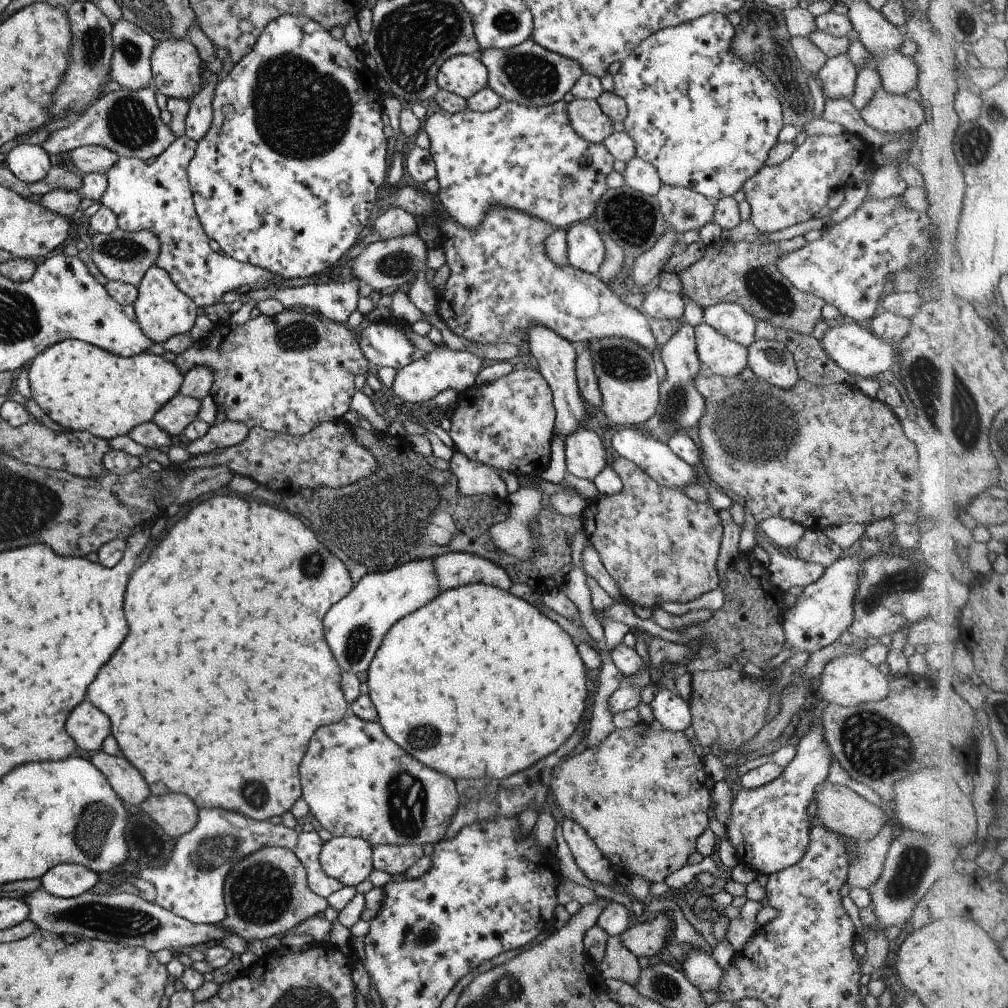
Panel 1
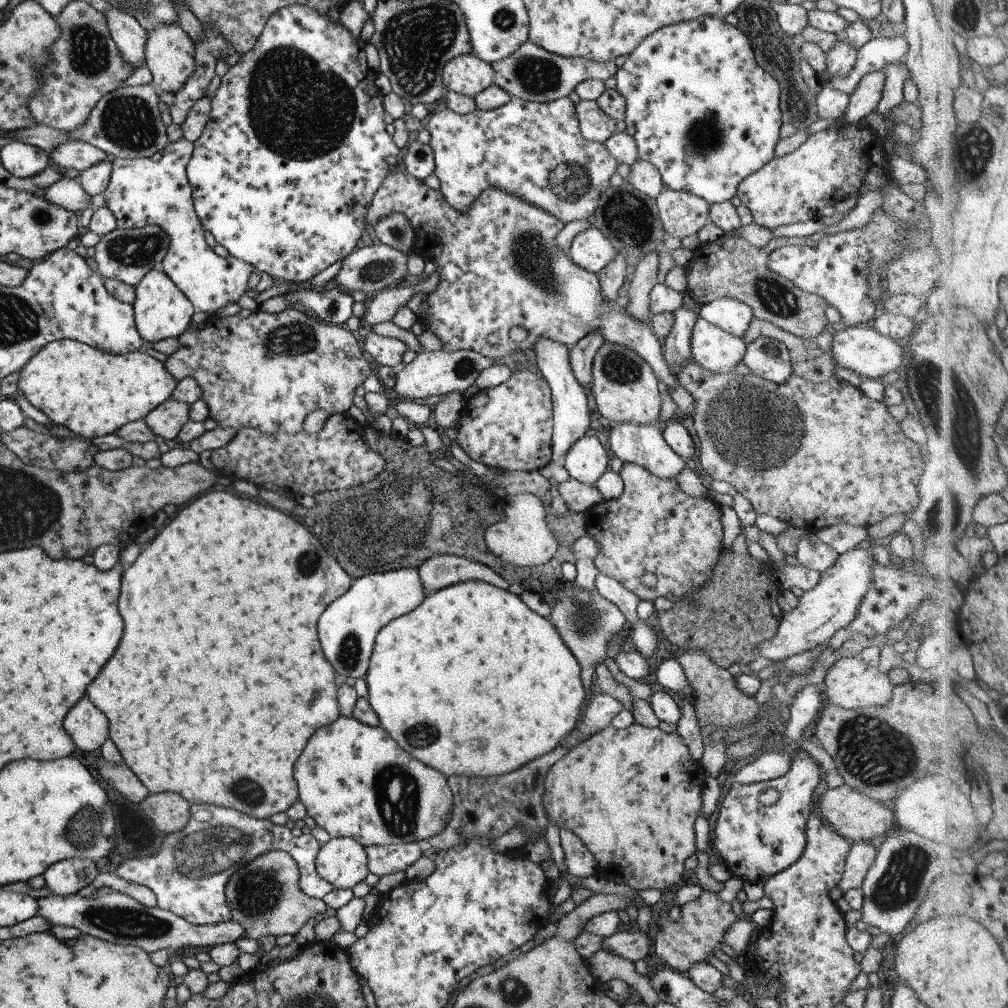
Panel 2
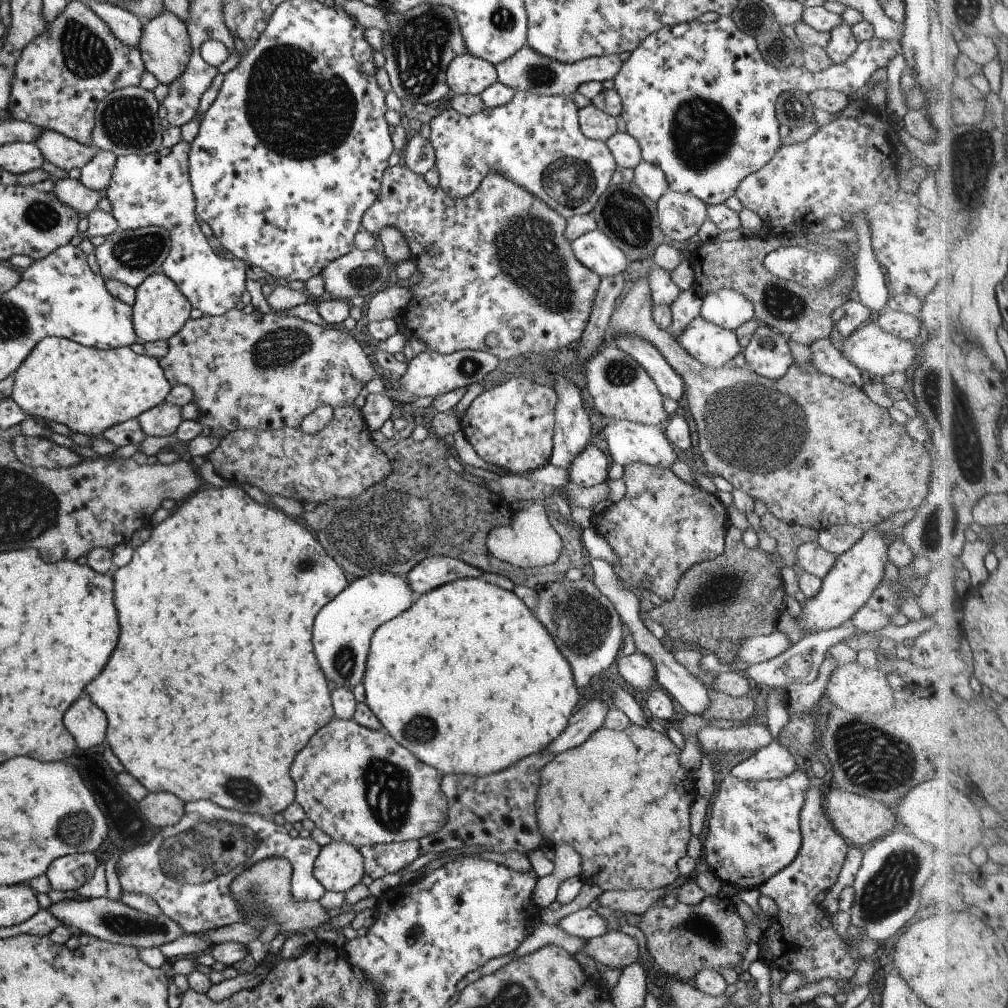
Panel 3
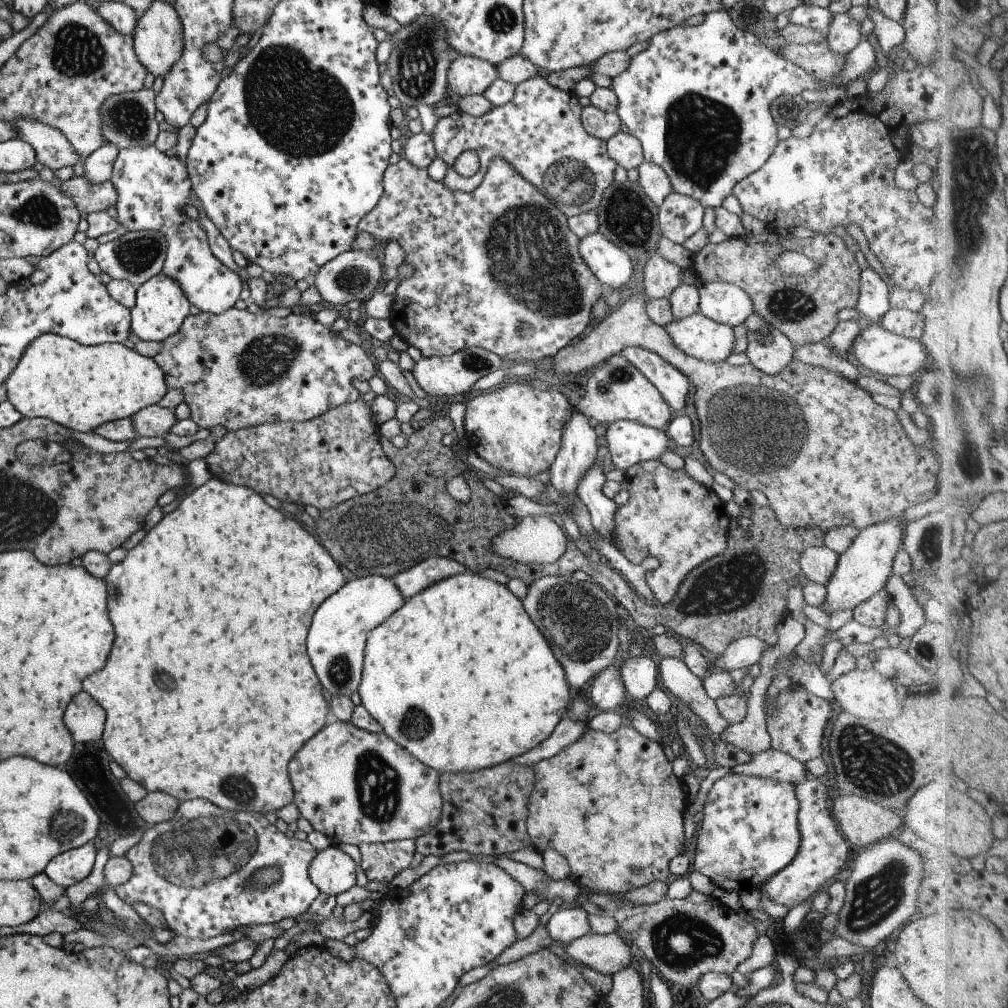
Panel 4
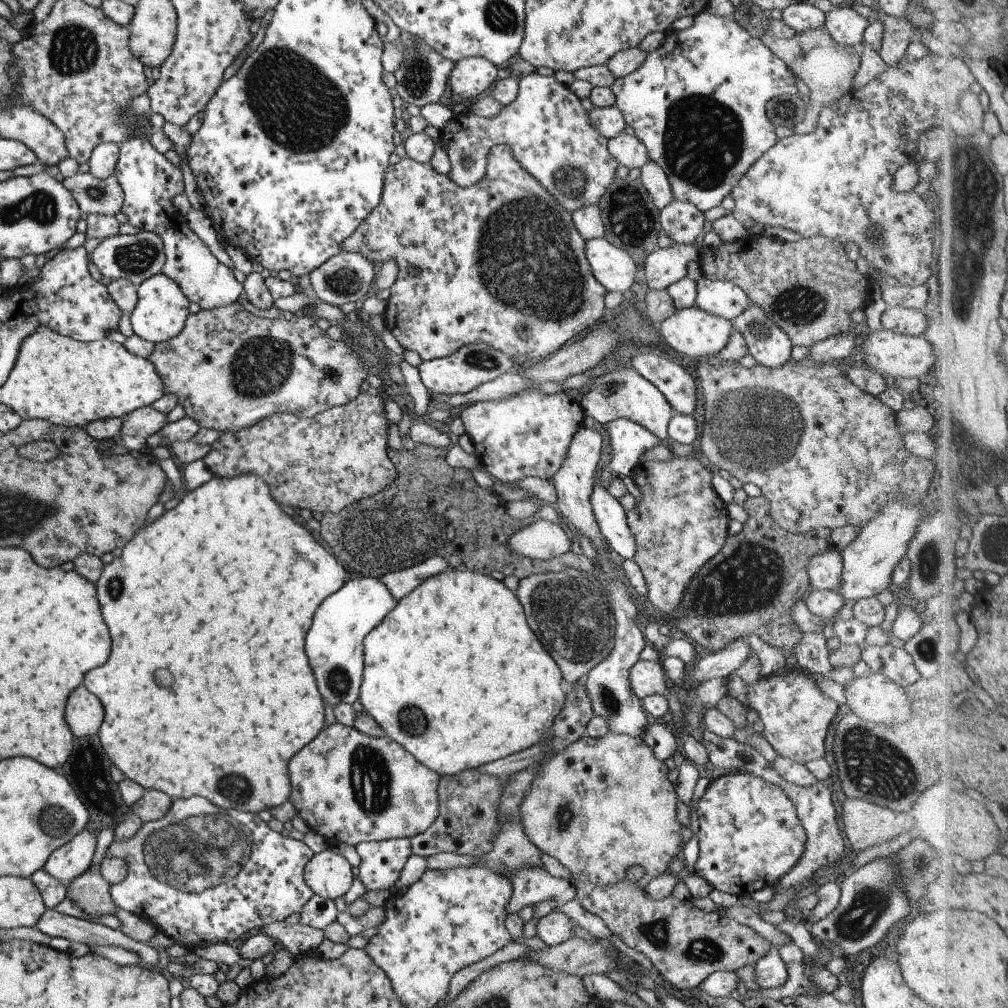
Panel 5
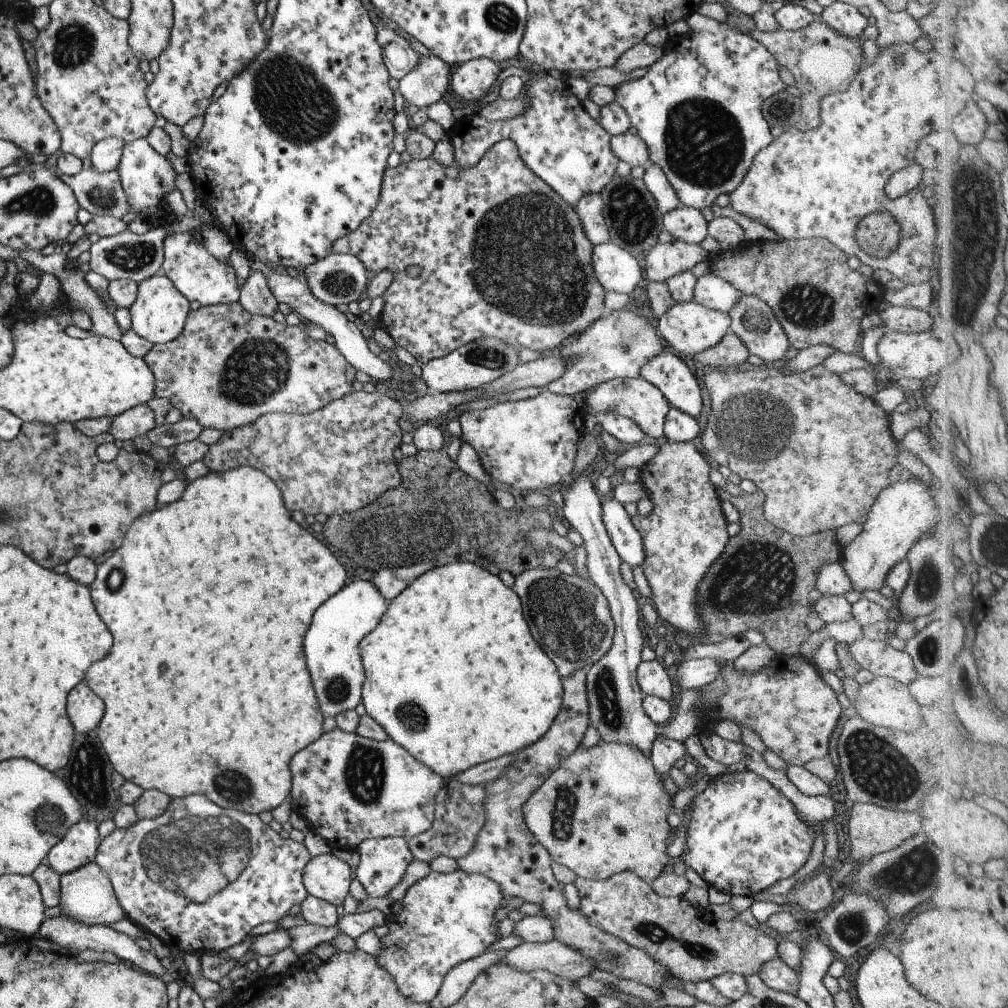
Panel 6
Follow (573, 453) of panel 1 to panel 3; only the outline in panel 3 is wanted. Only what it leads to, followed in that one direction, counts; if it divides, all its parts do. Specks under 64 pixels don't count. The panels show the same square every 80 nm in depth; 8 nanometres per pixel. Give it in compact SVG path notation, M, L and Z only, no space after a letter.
M593 443L580 452L568 466L568 480L580 487L593 487L607 478L608 465L603 452Z

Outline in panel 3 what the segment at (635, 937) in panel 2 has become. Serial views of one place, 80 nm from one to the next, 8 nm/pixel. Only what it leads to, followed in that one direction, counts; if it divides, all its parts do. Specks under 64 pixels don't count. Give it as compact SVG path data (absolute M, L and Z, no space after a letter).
M610 930L588 939L581 953L607 968L620 970L639 959L635 937L621 933L620 930Z

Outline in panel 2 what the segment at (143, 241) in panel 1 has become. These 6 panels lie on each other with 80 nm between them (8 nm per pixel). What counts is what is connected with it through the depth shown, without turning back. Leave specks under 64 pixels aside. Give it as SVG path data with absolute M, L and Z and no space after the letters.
M147 225L128 230L115 228L105 236L100 236L99 241L91 250L101 277L117 279L134 287L148 270L162 270L161 261L164 259L167 246L168 237L165 232L158 226Z

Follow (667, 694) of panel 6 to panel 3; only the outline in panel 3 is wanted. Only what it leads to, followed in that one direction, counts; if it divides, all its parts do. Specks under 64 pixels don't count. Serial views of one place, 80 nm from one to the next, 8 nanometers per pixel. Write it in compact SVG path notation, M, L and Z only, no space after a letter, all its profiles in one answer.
M635 651L633 654L623 656L620 654L616 659L619 676L637 689L640 698L648 692L651 681L655 679L655 668L649 663L646 656Z

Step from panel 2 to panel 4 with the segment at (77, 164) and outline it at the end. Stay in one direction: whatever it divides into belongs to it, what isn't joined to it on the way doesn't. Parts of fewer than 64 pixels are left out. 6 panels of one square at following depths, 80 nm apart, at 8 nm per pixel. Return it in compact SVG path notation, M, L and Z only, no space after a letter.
M31 119L12 121L18 128L18 138L33 148L36 161L51 171L80 162L71 143L57 129Z

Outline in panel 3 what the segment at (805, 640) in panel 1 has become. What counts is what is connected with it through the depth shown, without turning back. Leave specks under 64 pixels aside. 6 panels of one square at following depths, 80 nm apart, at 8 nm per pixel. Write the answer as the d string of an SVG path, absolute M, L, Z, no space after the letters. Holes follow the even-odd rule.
M869 529L851 548L836 556L832 567L820 580L819 590L812 597L805 599L800 606L799 615L794 618L803 637L837 628L865 604L884 576L887 546L881 538L882 534L885 533L879 534ZM773 631L768 636L759 635L741 640L738 644L738 660L752 663L768 661L785 652L792 644L780 631Z

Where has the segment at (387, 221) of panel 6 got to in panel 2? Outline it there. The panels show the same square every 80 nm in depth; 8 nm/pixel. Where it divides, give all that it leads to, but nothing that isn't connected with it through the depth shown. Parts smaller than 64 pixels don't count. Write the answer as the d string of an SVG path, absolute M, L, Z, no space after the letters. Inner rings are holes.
M394 168L391 169L391 172L389 172L389 174L383 179L379 188L375 191L371 204L368 206L368 211L366 212L366 222L367 224L374 226L374 222L377 219L380 219L386 214L392 212L404 214L405 218L407 218L409 224L412 226L414 234L413 246L417 248L417 254L419 254L421 258L427 256L429 258L433 258L433 260L437 262L437 268L435 271L439 273L440 282L437 289L429 294L429 308L426 318L421 319L421 322L423 322L423 324L427 324L427 329L431 330L431 332L439 338L442 344L441 349L445 349L447 352L459 349L473 350L473 352L482 354L484 357L499 361L499 358L505 356L505 354L510 354L513 350L522 350L530 353L532 344L539 338L539 336L560 342L562 345L570 348L578 340L581 340L587 333L600 332L604 341L619 343L628 349L633 349L643 360L645 360L647 364L649 364L649 366L653 369L656 379L661 380L661 382L665 384L666 388L672 387L675 383L677 383L677 378L670 373L670 370L662 357L662 343L660 343L658 338L653 334L649 324L645 321L633 318L625 309L616 307L614 302L606 301L602 297L597 275L587 272L585 269L573 264L567 254L558 250L554 243L554 238L564 224L557 217L550 215L548 212L542 211L539 207L535 207L534 204L523 201L516 196L494 188L485 189L483 192L480 192L480 195L473 201L470 209L463 215L460 212L454 211L453 208L451 208L445 200L442 199L441 193L438 190L430 189L424 185L423 181L418 181L409 173L405 171L396 171ZM513 326L521 326L521 328L525 329L525 339L520 342L515 342L512 339L509 339L509 335L507 334L509 334L509 329L513 328ZM493 333L497 336L497 343L489 345L485 338L487 338L489 334Z

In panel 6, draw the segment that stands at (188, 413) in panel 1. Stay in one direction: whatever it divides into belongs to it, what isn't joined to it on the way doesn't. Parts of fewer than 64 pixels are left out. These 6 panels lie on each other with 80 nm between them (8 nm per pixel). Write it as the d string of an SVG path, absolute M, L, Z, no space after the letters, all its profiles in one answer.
M137 405L111 419L107 434L117 440L131 440L143 436L156 426L152 410L145 405Z

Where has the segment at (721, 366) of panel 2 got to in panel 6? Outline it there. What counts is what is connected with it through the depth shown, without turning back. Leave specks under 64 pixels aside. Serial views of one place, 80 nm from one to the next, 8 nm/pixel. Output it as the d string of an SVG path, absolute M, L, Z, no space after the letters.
M691 300L674 303L657 319L657 332L664 344L673 348L675 353L693 356L715 346L730 329L728 314L705 308Z

